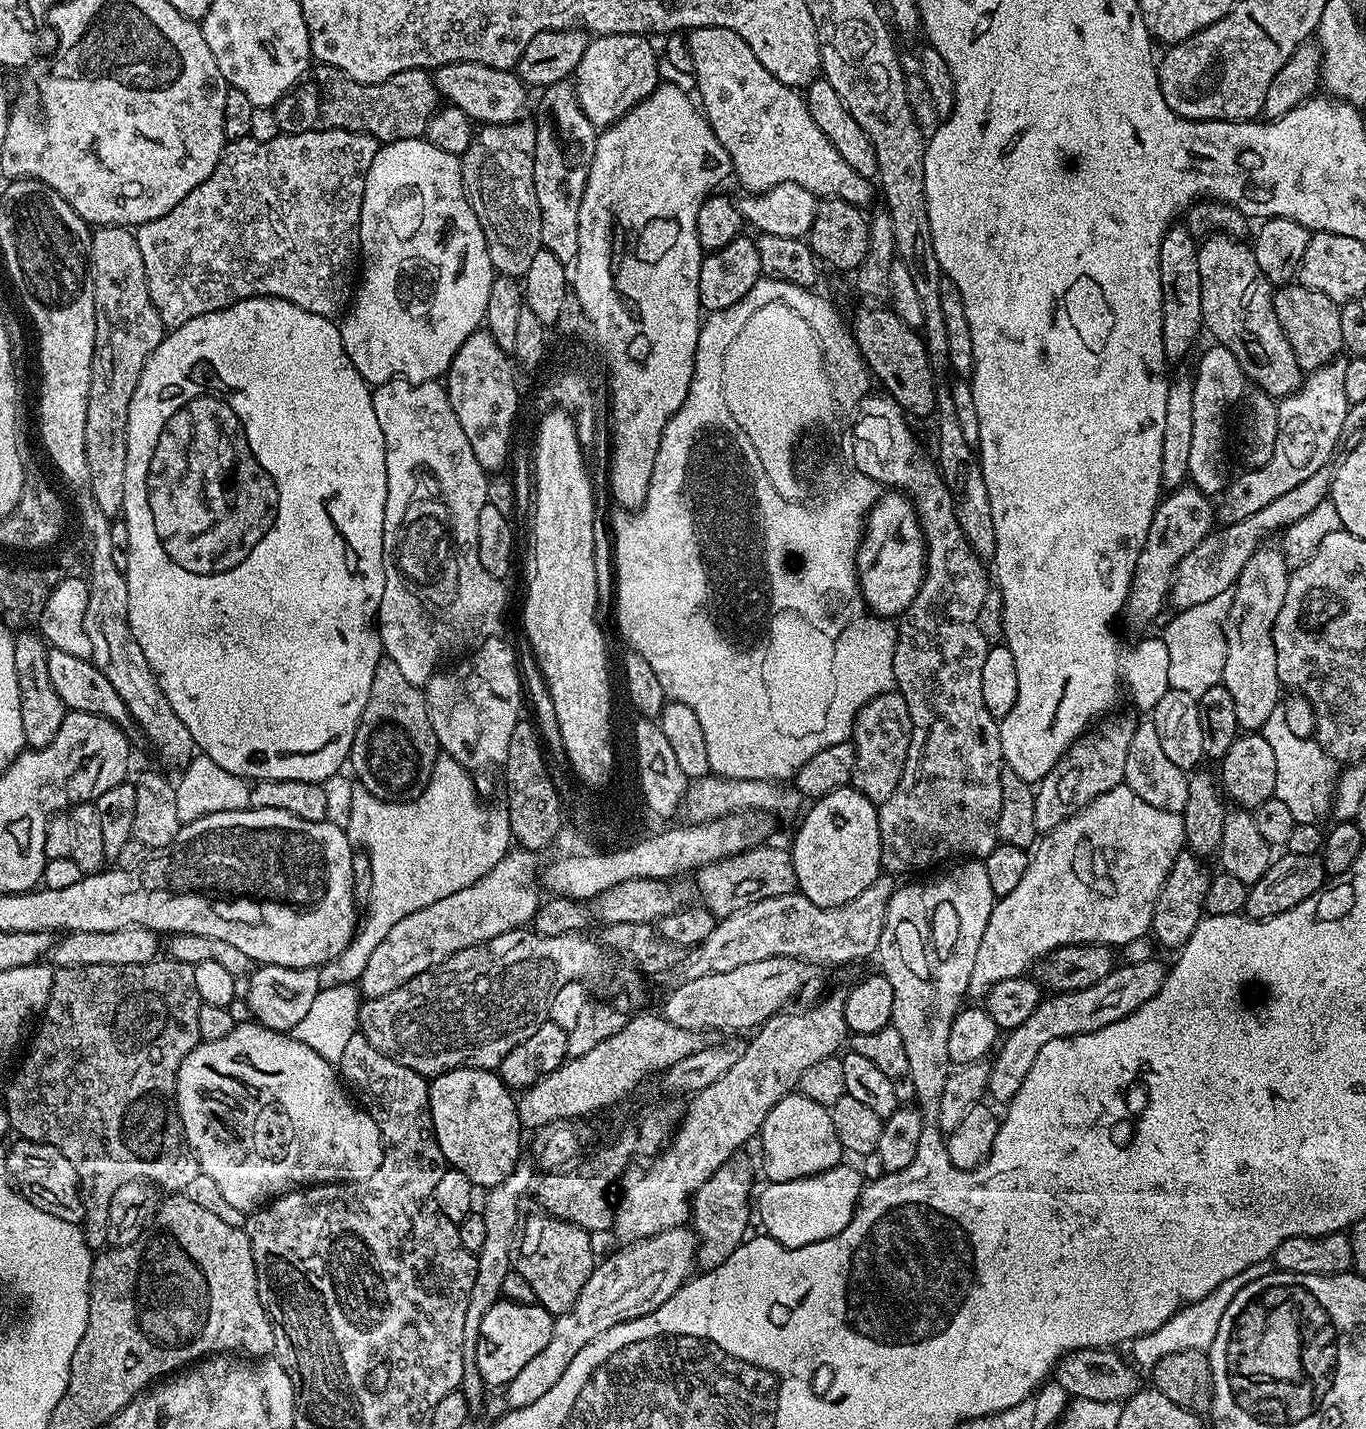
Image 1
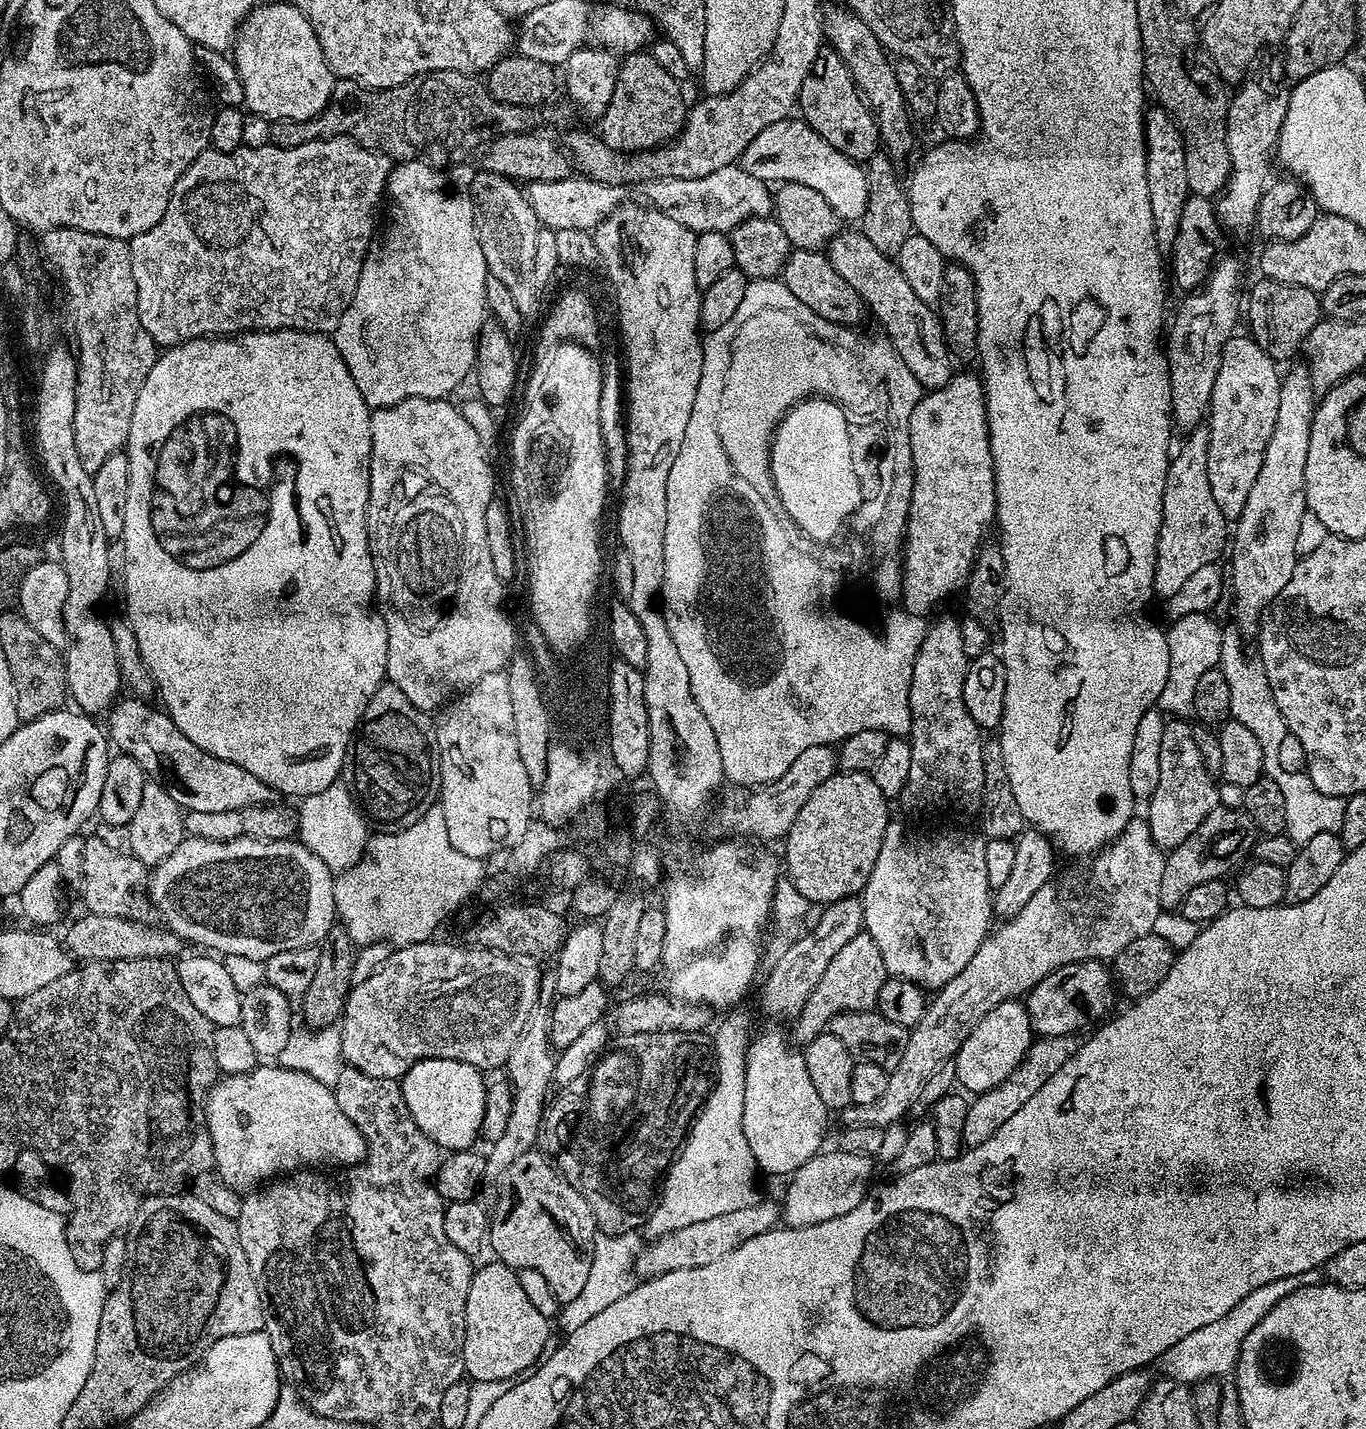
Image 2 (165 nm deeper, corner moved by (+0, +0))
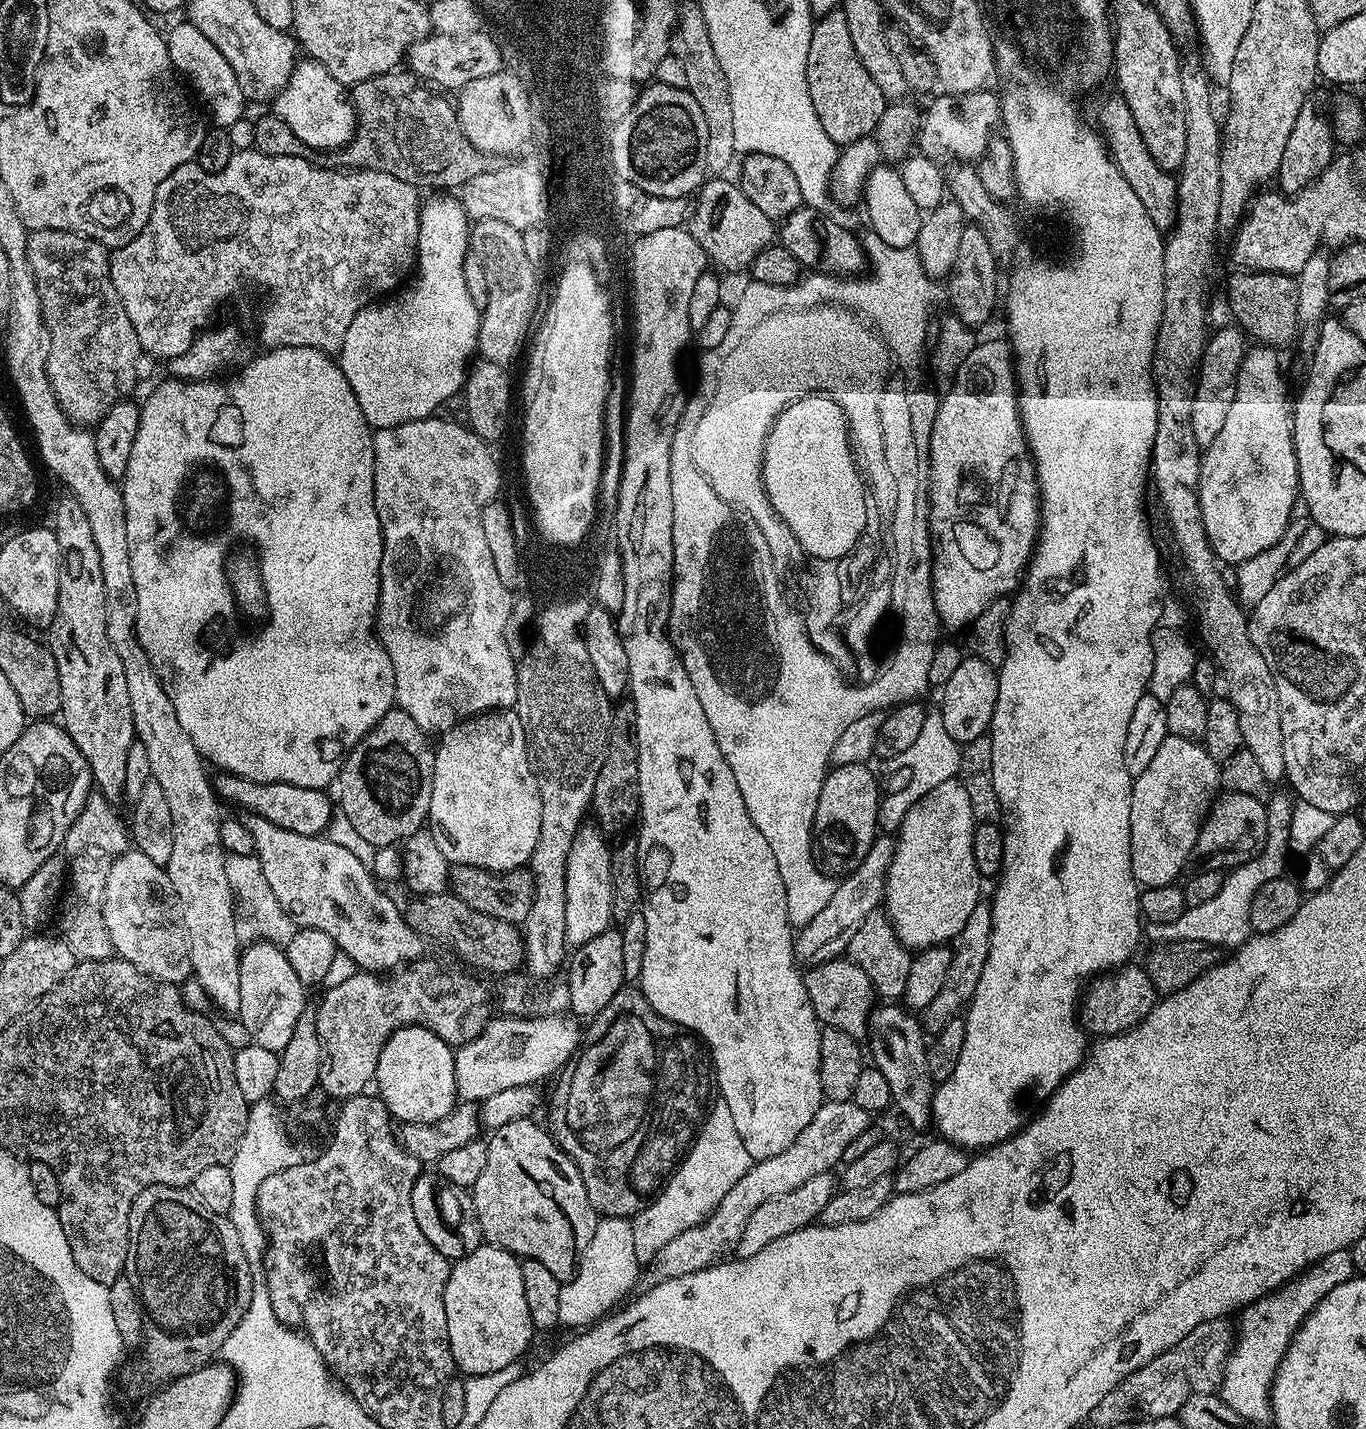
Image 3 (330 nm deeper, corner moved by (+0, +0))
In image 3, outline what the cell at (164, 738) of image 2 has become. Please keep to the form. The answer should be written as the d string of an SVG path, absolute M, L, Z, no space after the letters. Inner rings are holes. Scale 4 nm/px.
M221 771L220 777L215 777L214 787L217 796L225 805L233 804L236 808L245 808L245 813L266 818L266 822L274 822L282 830L290 830L294 834L303 836L319 836L327 833L328 825L334 815L334 800L323 788L303 788L302 786L290 786L286 782L254 782L250 778L236 776L232 772Z

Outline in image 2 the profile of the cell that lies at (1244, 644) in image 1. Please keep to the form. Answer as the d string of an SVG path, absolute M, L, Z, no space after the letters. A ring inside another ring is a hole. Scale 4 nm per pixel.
M1293 363L1289 372L1285 371L1280 378L1280 389L1278 390L1278 419L1274 421L1274 434L1270 434L1270 442L1266 446L1266 454L1262 458L1262 470L1258 470L1258 478L1254 478L1254 486L1250 486L1250 494L1246 498L1246 506L1242 510L1239 520L1234 524L1234 539L1230 544L1230 556L1232 552L1232 580L1230 576L1230 593L1234 605L1234 623L1239 628L1244 638L1255 637L1260 631L1260 617L1267 612L1270 605L1276 601L1278 594L1282 594L1282 586L1290 582L1290 574L1294 574L1298 549L1302 541L1298 538L1298 529L1302 526L1302 514L1308 511L1306 502L1306 450L1310 450L1310 430L1312 429L1312 415L1316 412L1316 391L1312 385L1312 370L1307 363Z

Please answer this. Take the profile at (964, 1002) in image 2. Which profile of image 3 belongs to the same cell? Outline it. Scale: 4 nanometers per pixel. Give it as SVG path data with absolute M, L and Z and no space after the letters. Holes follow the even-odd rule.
M825 1100L818 1114L810 1118L810 1126L806 1126L806 1130L802 1130L802 1134L798 1134L798 1138L794 1138L794 1142L790 1142L782 1154L755 1161L749 1172L734 1183L734 1188L722 1198L721 1204L706 1220L662 1247L655 1260L647 1265L647 1283L661 1284L663 1280L711 1268L725 1255L723 1252L728 1247L731 1249L739 1243L746 1230L746 1222L762 1202L797 1189L816 1174L831 1173L835 1164L839 1165L843 1161L846 1146L850 1146L850 1142L854 1142L854 1138L858 1138L858 1134L862 1134L862 1130L868 1127L870 1116L862 1110L862 1106L851 1100Z

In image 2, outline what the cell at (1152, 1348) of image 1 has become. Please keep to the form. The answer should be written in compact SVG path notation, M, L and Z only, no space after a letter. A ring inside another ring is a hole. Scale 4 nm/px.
M1319 1271L1298 1274L1290 1278L1278 1278L1278 1282L1266 1282L1266 1286L1258 1286L1258 1290L1250 1290L1234 1310L1228 1314L1222 1314L1218 1322L1210 1322L1210 1326L1202 1326L1202 1330L1194 1330L1194 1334L1186 1334L1182 1342L1174 1342L1166 1354L1162 1354L1158 1361L1163 1375L1169 1380L1176 1380L1179 1384L1195 1386L1201 1380L1214 1380L1224 1378L1231 1373L1236 1366L1236 1359L1240 1353L1242 1342L1254 1326L1258 1326L1260 1319L1265 1316L1274 1304L1282 1298L1289 1296L1299 1288L1305 1288L1311 1284L1321 1283L1322 1276Z

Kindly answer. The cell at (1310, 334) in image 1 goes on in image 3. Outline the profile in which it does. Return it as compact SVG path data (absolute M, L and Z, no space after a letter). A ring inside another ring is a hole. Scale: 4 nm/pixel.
M1233 271L1228 280L1228 308L1237 325L1253 341L1277 350L1283 350L1298 333L1298 290L1292 276L1281 272Z

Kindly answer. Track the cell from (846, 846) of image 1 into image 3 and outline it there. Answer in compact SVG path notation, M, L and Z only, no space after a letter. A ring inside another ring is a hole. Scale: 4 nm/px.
M851 764L850 766L842 766L841 768L833 767L828 775L824 778L824 785L820 791L818 798L817 812L814 814L814 822L812 823L812 839L814 841L814 851L816 854L816 863L833 878L843 878L855 872L857 866L860 865L862 860L866 858L866 854L870 850L870 846L876 841L878 829L876 823L880 820L880 788L876 785L876 776L871 772L871 767L868 764Z

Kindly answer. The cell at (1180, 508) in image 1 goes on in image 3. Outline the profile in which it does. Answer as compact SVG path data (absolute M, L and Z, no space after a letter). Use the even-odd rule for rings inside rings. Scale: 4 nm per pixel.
M1239 327L1220 328L1209 335L1204 353L1200 359L1200 371L1196 374L1196 389L1194 390L1193 425L1194 438L1198 438L1200 449L1209 448L1222 431L1226 422L1226 414L1230 414L1230 406L1234 402L1236 383L1240 367L1246 355L1246 336Z

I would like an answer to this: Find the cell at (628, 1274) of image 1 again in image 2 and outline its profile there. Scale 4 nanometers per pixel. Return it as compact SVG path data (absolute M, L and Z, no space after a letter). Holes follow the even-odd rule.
M761 1199L750 1207L735 1210L730 1214L715 1216L710 1220L697 1222L685 1228L680 1228L672 1233L659 1236L644 1249L637 1253L634 1272L637 1277L644 1280L656 1279L664 1273L674 1270L694 1269L708 1266L716 1262L723 1255L736 1250L738 1246L757 1237L758 1234L769 1232L779 1225L782 1210L779 1203Z

